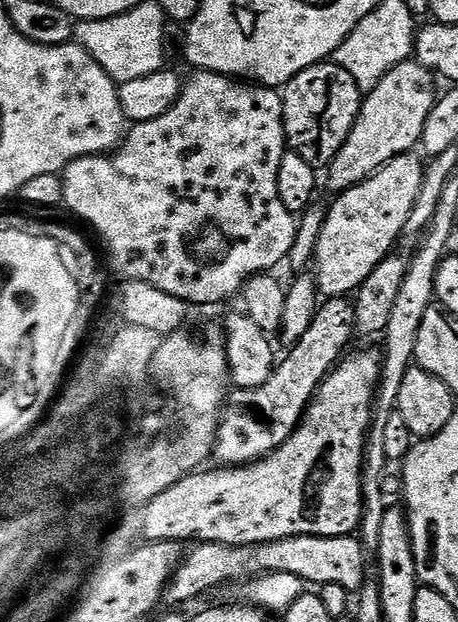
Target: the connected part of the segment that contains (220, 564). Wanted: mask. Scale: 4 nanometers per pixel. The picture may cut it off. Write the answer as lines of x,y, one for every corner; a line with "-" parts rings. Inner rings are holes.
357,535
349,536
293,536
267,544
249,544
231,546
230,544
195,543
194,548
185,553
173,578
166,586
165,603
170,606
182,606
229,580
254,578
259,574
287,572
300,578
307,585
323,586
335,584
347,589
350,594
357,593
367,583
366,552
-
366,551
366,552
365,552
-
316,584
316,585
314,585
-
170,603
170,604
169,604

